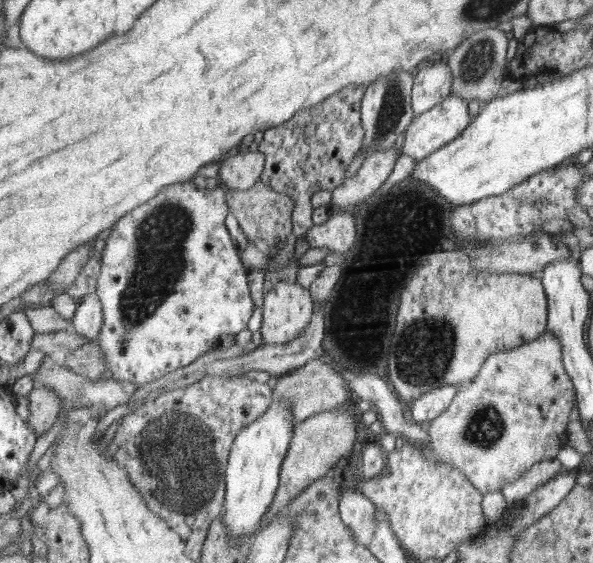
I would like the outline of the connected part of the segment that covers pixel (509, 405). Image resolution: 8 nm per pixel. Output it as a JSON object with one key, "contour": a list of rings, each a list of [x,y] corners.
{"contour":[[[546,328],[536,340],[489,356],[469,386],[460,386],[449,408],[430,421],[425,449],[435,461],[451,463],[461,469],[481,494],[499,491],[503,483],[519,478],[533,464],[553,459],[557,454],[573,408],[573,387],[564,369],[560,339]]]}

